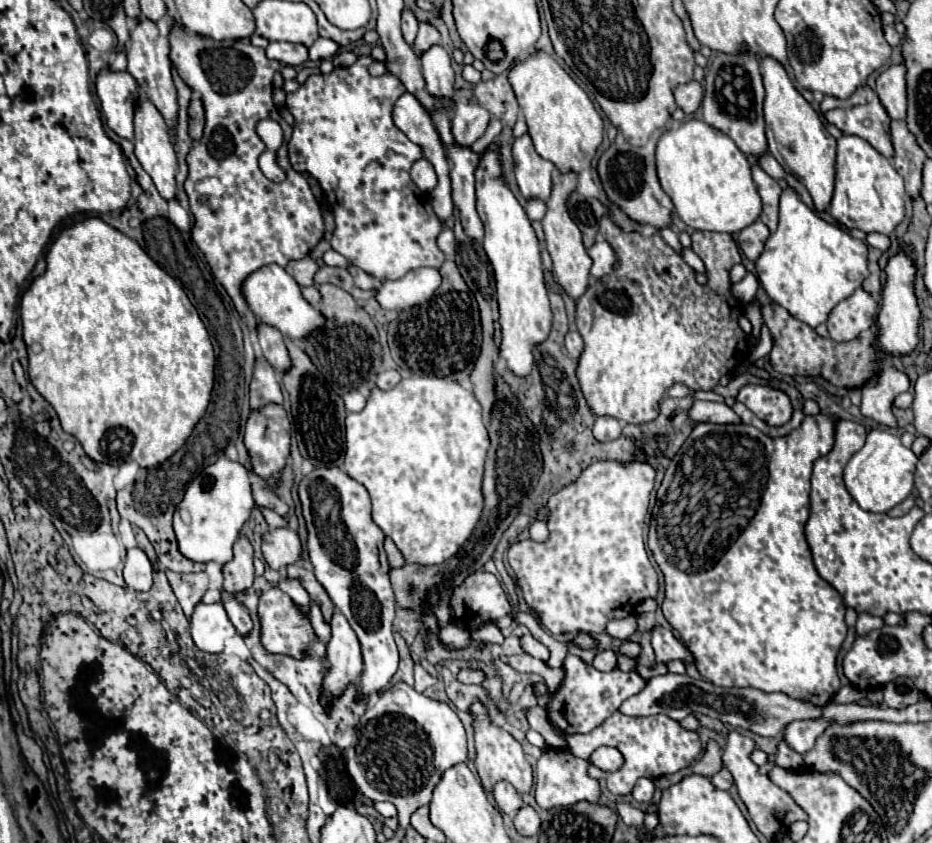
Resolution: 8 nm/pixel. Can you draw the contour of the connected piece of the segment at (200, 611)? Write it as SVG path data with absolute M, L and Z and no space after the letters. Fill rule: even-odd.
M199 602L191 616L191 636L197 648L203 652L219 654L223 652L229 638L237 634L221 602L205 604Z

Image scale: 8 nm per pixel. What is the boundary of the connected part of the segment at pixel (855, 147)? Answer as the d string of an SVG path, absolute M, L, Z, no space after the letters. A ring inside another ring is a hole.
M843 134L837 140L835 170L835 194L829 206L829 214L843 226L859 228L865 234L891 234L905 216L905 186L889 158L879 154L867 140Z

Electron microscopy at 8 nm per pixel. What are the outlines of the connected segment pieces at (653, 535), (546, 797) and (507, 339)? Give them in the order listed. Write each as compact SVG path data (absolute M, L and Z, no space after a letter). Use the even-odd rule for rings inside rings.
M819 412L815 416L805 416L801 426L781 438L765 436L761 430L749 424L697 424L677 456L671 460L663 484L657 490L657 502L651 516L649 526L649 548L653 552L655 562L665 574L665 602L661 606L663 616L669 624L679 632L681 642L695 656L695 666L701 676L717 686L737 686L737 688L761 688L763 692L785 692L795 700L809 700L817 706L827 706L841 682L837 676L837 654L845 640L845 606L841 596L817 574L811 550L805 540L805 522L809 518L809 492L811 492L811 472L817 458L827 456L833 450L835 440L835 422L839 418Z
M545 748L543 756L537 762L537 782L535 782L535 800L541 808L549 810L555 806L571 806L581 800L597 802L601 796L599 782L587 776L587 760L575 758L569 750Z
M485 152L481 156L477 178L477 212L485 224L485 252L497 280L497 304L501 324L499 356L505 360L509 372L519 378L529 376L533 370L535 346L543 344L551 332L553 312L543 280L543 264L539 256L539 242L531 222L517 202L509 186L503 182L503 164L499 152Z

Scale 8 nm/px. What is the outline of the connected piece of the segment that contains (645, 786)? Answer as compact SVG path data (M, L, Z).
M641 778L641 780L637 780L637 784L635 784L635 788L633 788L633 798L635 798L637 802L649 802L649 800L653 798L653 790L655 790L653 780Z

